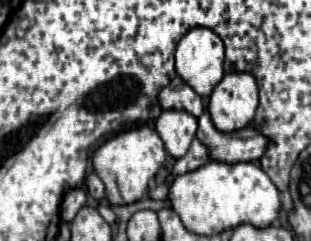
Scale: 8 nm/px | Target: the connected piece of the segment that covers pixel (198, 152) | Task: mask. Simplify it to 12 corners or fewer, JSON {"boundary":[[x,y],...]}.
{"boundary":[[195,138],[189,152],[175,162],[167,184],[209,162],[209,152]]}

